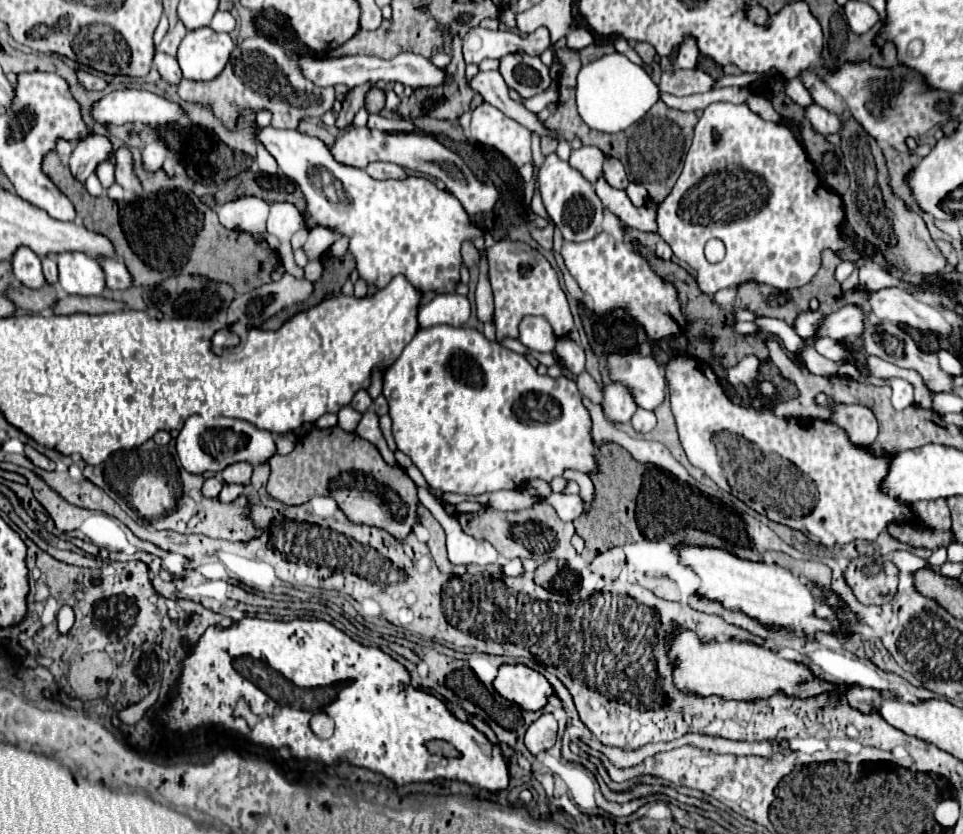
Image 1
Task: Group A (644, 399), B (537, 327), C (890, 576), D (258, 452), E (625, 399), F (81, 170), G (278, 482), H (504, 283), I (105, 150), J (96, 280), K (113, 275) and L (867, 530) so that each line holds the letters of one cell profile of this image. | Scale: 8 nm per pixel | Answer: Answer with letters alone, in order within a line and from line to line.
A
B
C
D
E
F I
G
H
J
K
L

